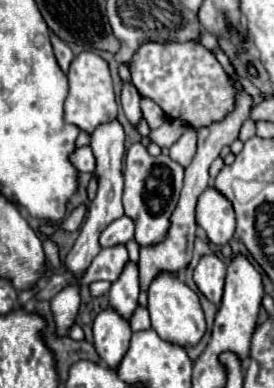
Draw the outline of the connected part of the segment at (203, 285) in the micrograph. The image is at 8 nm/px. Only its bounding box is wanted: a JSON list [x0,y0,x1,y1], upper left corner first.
[193,254,225,302]

